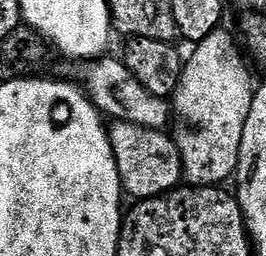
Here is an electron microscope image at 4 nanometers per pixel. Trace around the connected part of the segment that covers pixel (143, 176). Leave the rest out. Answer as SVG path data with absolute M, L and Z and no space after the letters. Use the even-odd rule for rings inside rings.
M115 121L108 128L108 138L114 150L114 162L118 166L120 187L132 195L133 201L149 200L172 191L182 180L180 152L175 139L164 136L163 131L155 128L134 126L130 122Z

